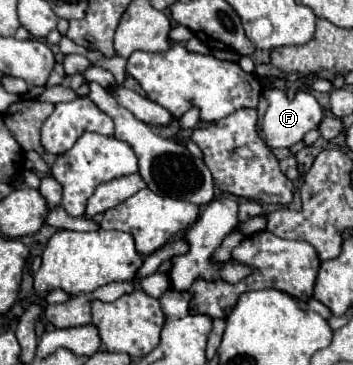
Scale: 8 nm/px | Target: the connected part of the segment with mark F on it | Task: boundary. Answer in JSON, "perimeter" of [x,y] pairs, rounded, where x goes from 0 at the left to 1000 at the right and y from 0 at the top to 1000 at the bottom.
{"perimeter":[[[768,241],[751,247],[745,263],[756,268],[756,301],[739,329],[739,362],[745,362],[745,389],[762,405],[824,405],[830,395],[853,389],[858,373],[875,356],[887,356],[915,323],[915,301],[904,279],[864,247],[841,247],[836,263],[819,268],[802,241]]]}

